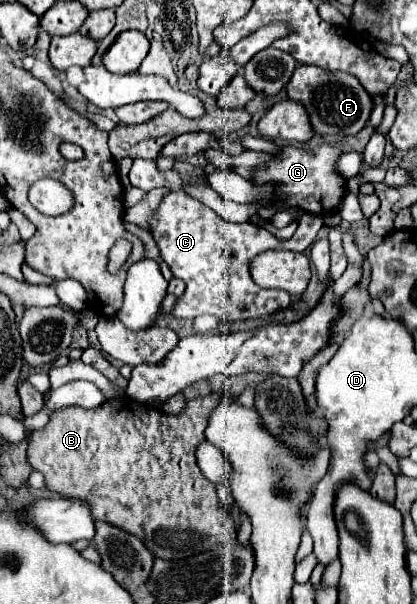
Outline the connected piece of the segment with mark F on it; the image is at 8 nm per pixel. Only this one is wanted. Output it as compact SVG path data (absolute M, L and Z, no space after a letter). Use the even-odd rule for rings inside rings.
M299 65L293 71L293 77L287 85L287 95L289 99L305 105L313 129L321 135L357 135L369 121L373 109L371 95L367 95L355 77L341 71L325 71L315 65Z

